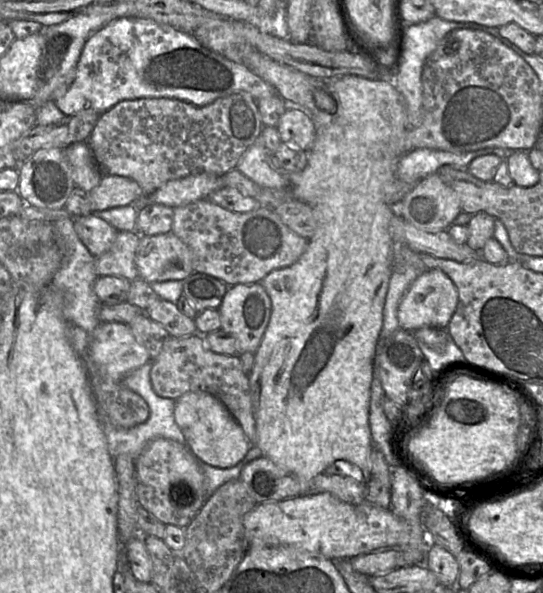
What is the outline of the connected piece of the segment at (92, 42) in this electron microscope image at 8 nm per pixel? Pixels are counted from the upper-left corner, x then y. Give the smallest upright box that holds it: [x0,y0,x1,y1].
[54,18,277,116]

